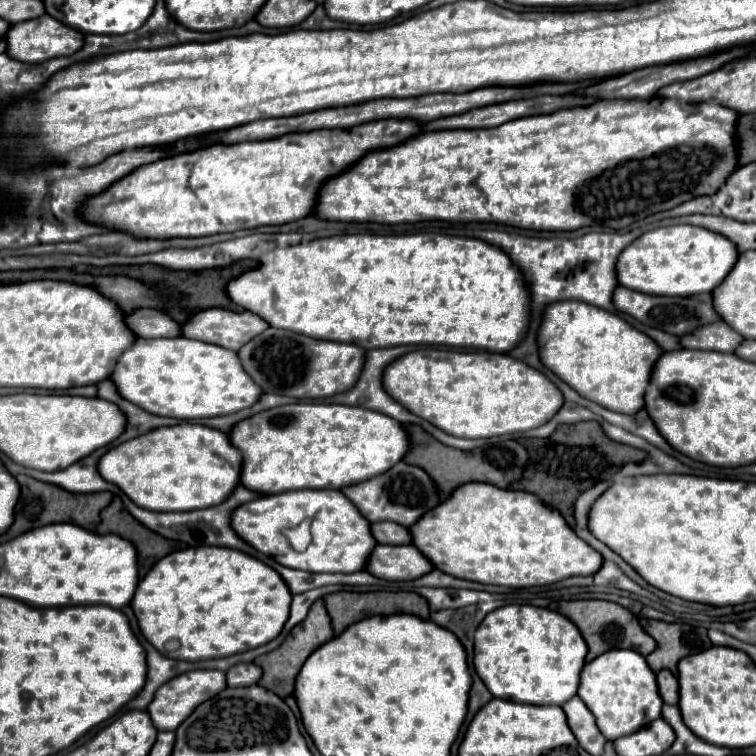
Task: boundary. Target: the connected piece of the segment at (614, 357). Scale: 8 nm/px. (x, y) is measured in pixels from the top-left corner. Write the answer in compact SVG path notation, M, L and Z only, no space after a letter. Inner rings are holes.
M556 301L546 305L542 313L542 323L538 327L538 353L540 361L558 375L564 383L568 383L578 395L608 407L610 411L640 411L644 407L644 391L650 379L650 367L654 367L654 359L662 349L644 333L628 325L620 315L608 313L594 305L586 305L582 301Z

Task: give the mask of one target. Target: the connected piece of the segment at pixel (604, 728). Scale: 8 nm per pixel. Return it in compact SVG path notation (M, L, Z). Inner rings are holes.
M612 649L586 663L580 673L578 697L596 717L596 725L608 741L622 735L630 735L646 723L660 717L662 697L658 695L656 675L648 667L646 659L632 649Z

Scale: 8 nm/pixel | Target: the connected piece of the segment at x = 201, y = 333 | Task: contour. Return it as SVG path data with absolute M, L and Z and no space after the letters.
M204 309L194 313L182 325L182 335L238 351L242 343L254 339L254 335L262 333L266 327L268 323L264 319L248 311L236 313L226 309Z

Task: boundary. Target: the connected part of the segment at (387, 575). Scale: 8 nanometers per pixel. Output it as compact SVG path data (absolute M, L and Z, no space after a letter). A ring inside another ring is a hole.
M376 545L368 557L366 571L386 581L410 581L430 573L432 563L414 545Z

